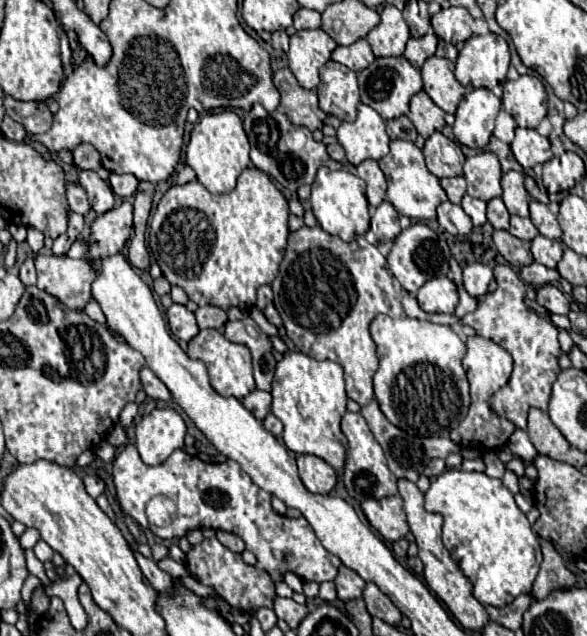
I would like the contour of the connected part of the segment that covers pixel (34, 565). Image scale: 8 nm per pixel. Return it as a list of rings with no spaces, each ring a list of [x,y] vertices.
[[[26,549],[25,557],[28,572],[31,575],[38,577],[43,585],[49,586],[51,584],[51,581],[45,573],[43,563],[39,561],[38,558],[35,556],[33,549]]]

